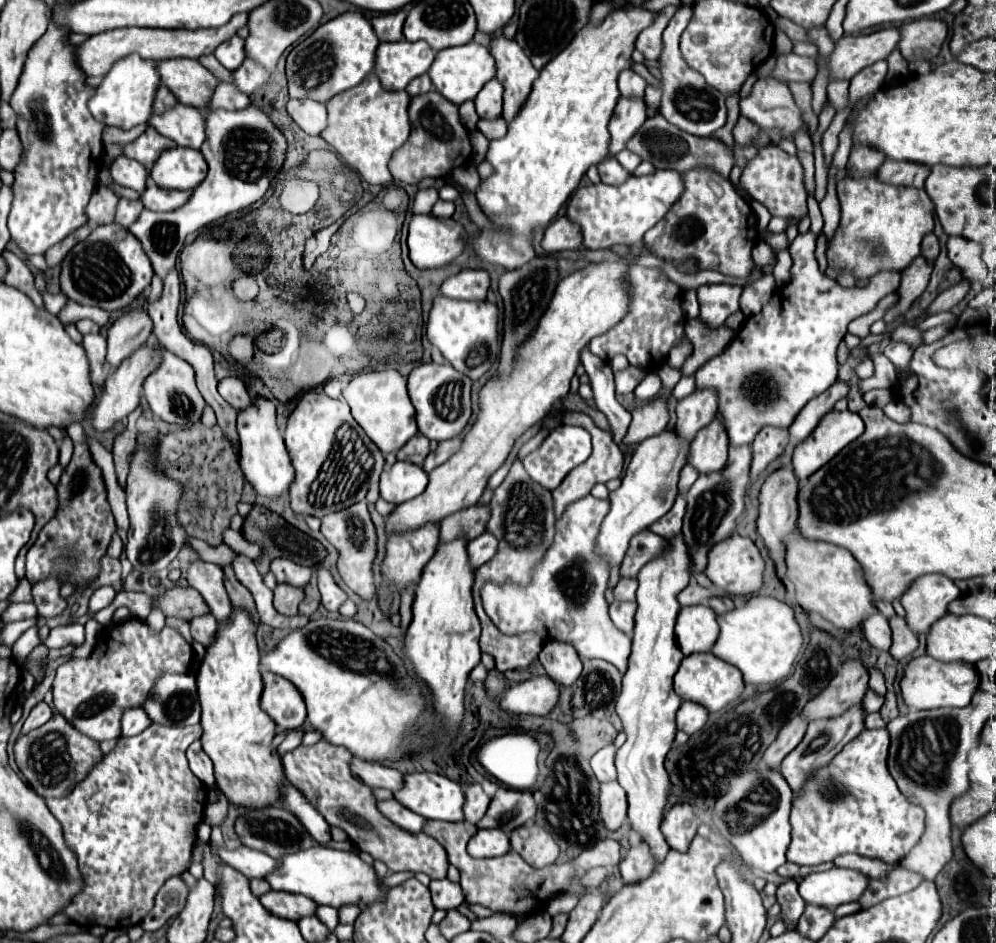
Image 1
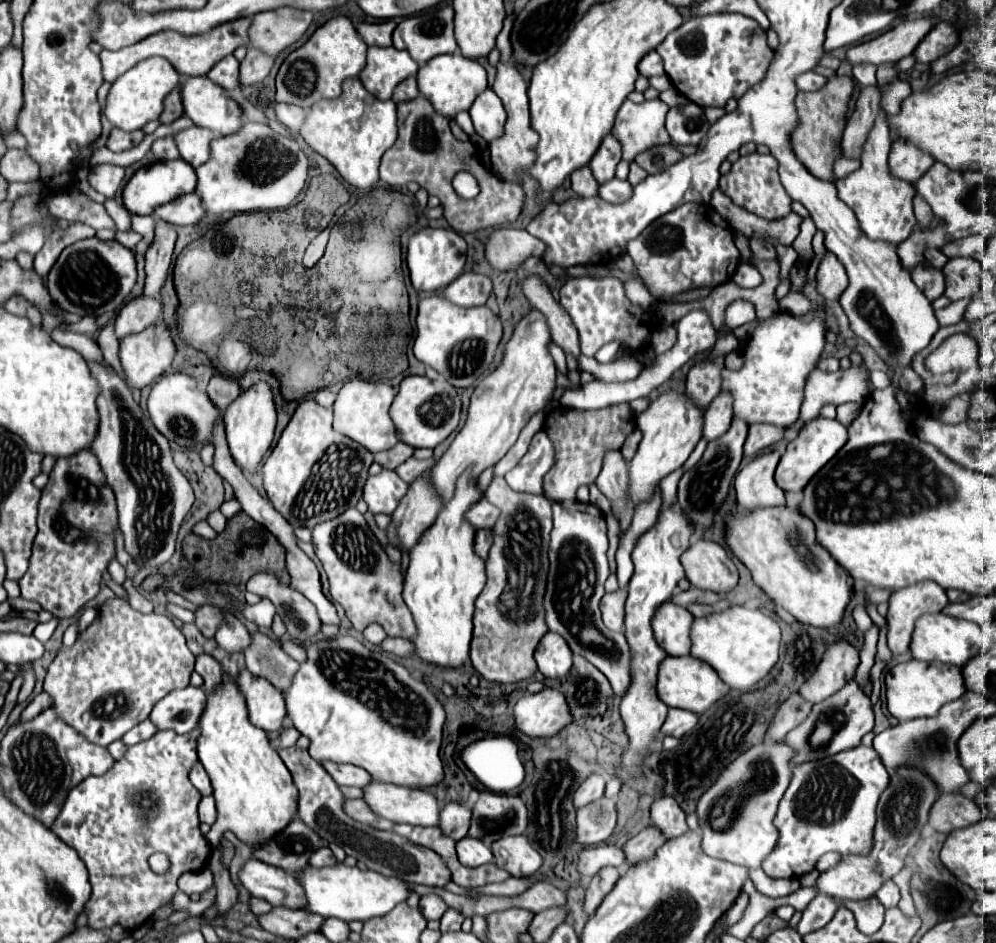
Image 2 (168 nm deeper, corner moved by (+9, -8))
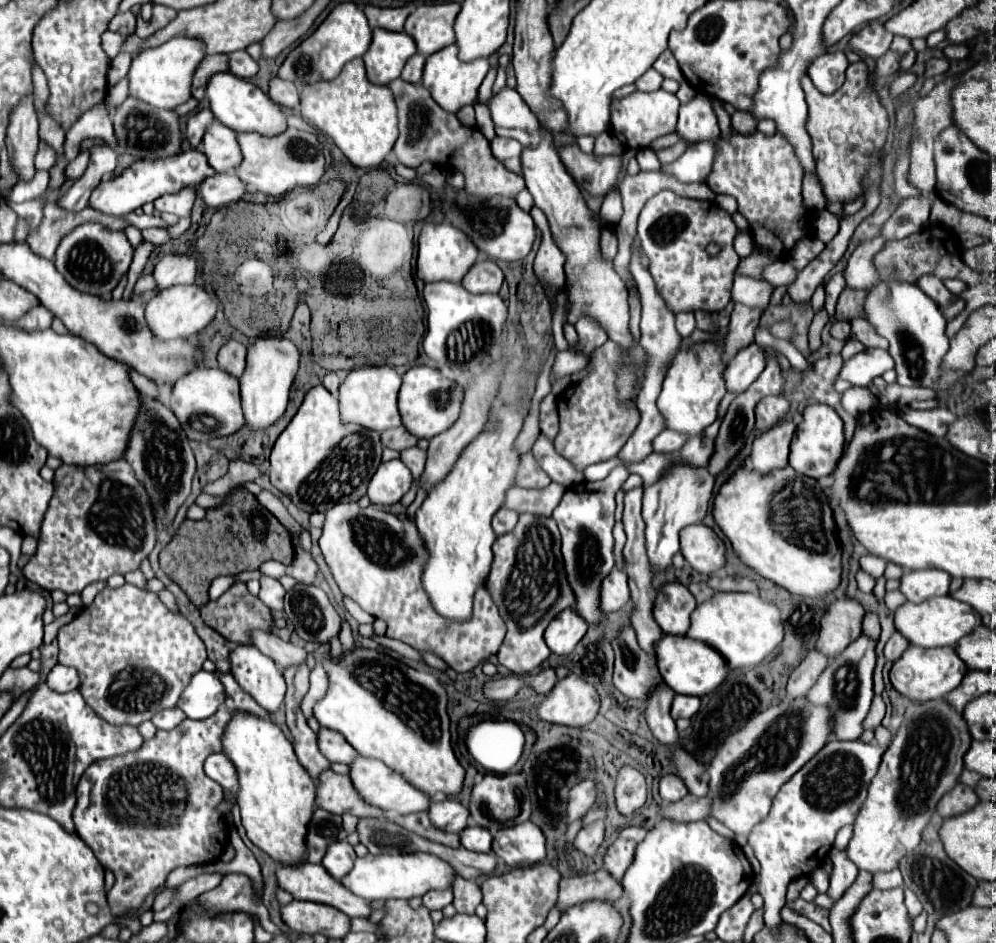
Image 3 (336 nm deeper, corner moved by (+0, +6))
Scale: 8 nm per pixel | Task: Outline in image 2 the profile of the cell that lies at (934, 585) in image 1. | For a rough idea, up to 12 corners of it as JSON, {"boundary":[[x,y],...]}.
{"boundary":[[935,581],[893,591],[887,613],[891,653],[909,651],[915,621],[947,603]]}

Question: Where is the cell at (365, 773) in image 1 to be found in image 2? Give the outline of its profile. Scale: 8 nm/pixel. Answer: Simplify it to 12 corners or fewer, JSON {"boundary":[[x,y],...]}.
{"boundary":[[321,763],[337,785],[365,787],[369,773],[361,767]]}

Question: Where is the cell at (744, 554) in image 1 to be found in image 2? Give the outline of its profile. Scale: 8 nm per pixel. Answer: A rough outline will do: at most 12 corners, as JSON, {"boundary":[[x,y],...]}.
{"boundary":[[697,541],[681,555],[697,589],[729,593],[739,573],[729,553]]}

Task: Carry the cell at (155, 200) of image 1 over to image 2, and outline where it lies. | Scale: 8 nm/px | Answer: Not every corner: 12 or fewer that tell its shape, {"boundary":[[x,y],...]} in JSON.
{"boundary":[[197,193],[157,207],[153,215],[171,225],[195,225],[205,207]]}

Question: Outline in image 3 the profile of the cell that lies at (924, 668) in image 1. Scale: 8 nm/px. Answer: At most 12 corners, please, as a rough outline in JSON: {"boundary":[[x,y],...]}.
{"boundary":[[910,645],[890,681],[912,701],[942,699],[966,675],[950,647]]}

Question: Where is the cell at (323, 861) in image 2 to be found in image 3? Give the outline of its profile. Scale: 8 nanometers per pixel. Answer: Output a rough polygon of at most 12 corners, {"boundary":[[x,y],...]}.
{"boundary":[[348,841],[328,845],[322,865],[332,877],[352,869],[356,853]]}

